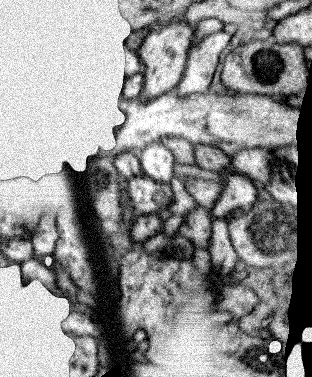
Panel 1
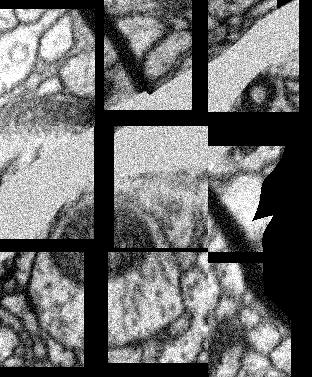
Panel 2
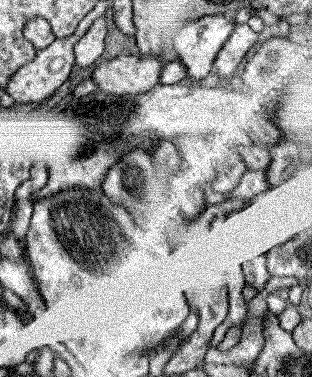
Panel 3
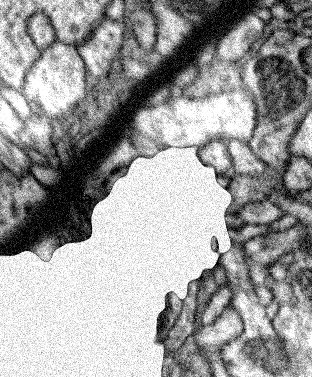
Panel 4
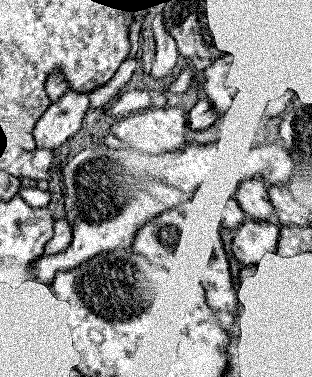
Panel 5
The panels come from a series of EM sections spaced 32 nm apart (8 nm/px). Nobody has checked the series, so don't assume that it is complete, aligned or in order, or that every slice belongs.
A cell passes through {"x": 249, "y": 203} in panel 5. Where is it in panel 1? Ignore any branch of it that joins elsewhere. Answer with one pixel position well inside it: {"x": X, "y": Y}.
{"x": 157, "y": 161}

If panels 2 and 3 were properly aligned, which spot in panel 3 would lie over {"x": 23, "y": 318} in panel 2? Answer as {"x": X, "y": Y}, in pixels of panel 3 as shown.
{"x": 29, "y": 299}

